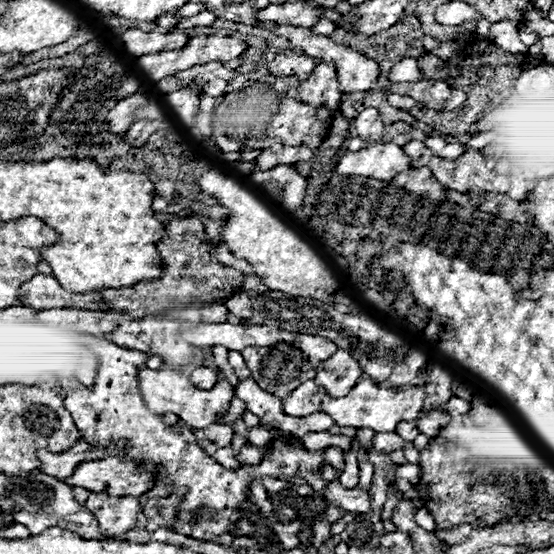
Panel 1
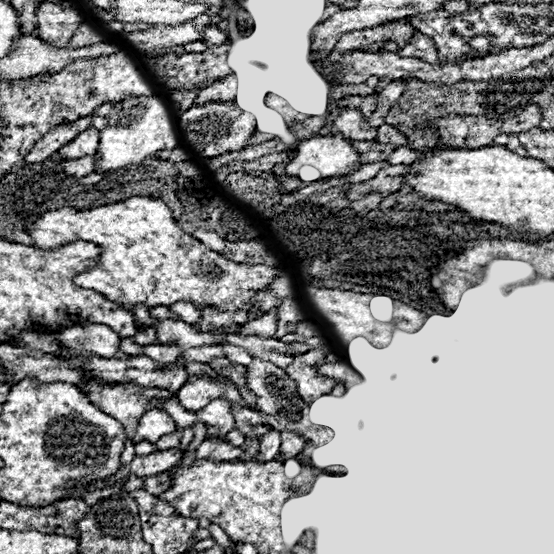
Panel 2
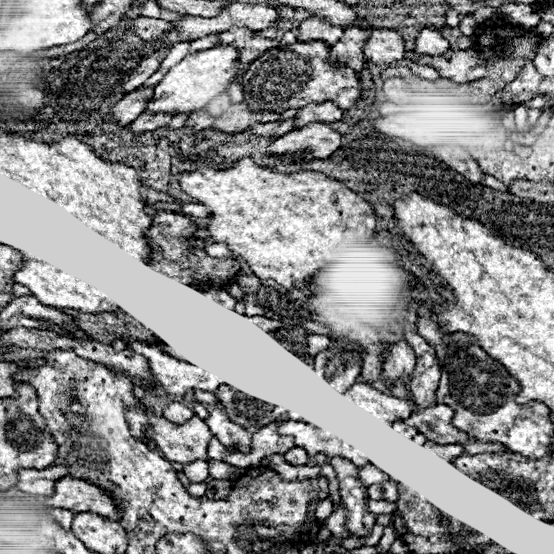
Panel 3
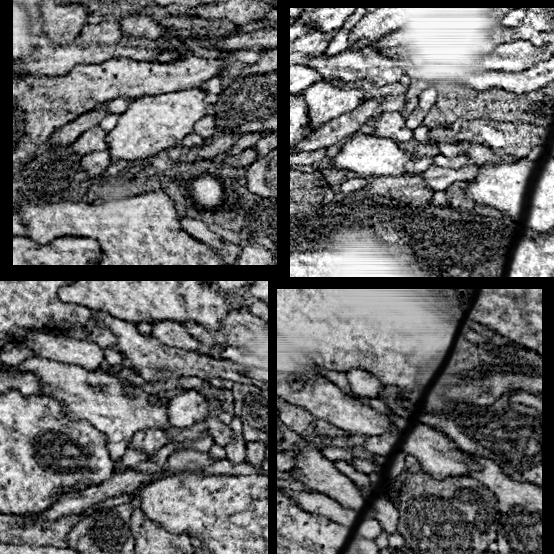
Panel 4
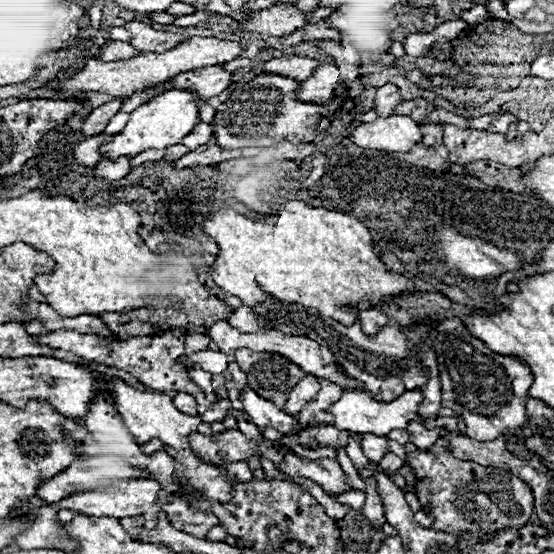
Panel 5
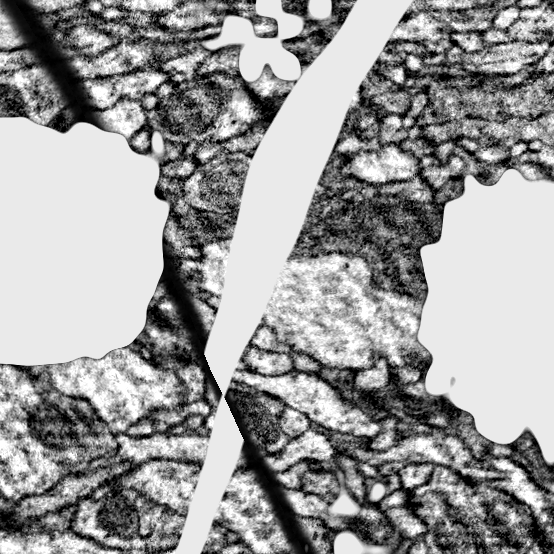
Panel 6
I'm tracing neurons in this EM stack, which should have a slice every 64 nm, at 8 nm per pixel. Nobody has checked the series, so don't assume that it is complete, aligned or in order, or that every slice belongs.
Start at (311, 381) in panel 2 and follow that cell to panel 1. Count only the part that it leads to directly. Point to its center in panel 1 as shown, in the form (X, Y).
(305, 401)

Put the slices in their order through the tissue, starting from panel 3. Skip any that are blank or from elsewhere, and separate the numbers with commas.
3, 1, 5, 6, 4, 2

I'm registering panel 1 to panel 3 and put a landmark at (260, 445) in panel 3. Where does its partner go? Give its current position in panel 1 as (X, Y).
(287, 407)

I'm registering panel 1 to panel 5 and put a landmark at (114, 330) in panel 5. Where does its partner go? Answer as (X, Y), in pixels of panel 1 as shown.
(129, 307)

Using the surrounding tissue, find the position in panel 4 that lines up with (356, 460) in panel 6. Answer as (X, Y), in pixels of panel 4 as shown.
(362, 459)

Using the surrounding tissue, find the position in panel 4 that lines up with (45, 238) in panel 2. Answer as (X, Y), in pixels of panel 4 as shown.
(53, 236)

